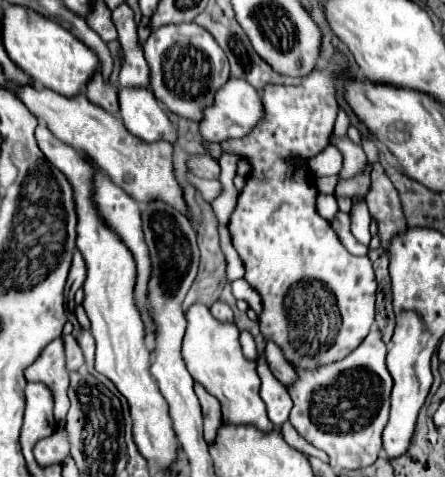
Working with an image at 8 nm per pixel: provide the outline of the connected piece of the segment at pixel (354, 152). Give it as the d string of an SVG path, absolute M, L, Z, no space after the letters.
M332 136L330 142L332 142L332 145L336 146L336 148L342 152L342 156L344 156L344 166L342 166L339 173L342 180L354 178L356 174L362 174L362 172L366 170L368 160L366 160L364 150L358 148L358 146L354 146L354 144L348 140L348 136L346 136L346 138L340 138L340 140Z

